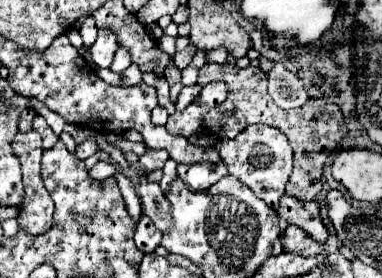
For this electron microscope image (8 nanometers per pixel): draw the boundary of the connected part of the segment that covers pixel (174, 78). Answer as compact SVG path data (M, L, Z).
M173 60L165 68L165 78L169 80L171 88L181 88L181 70L173 64Z

